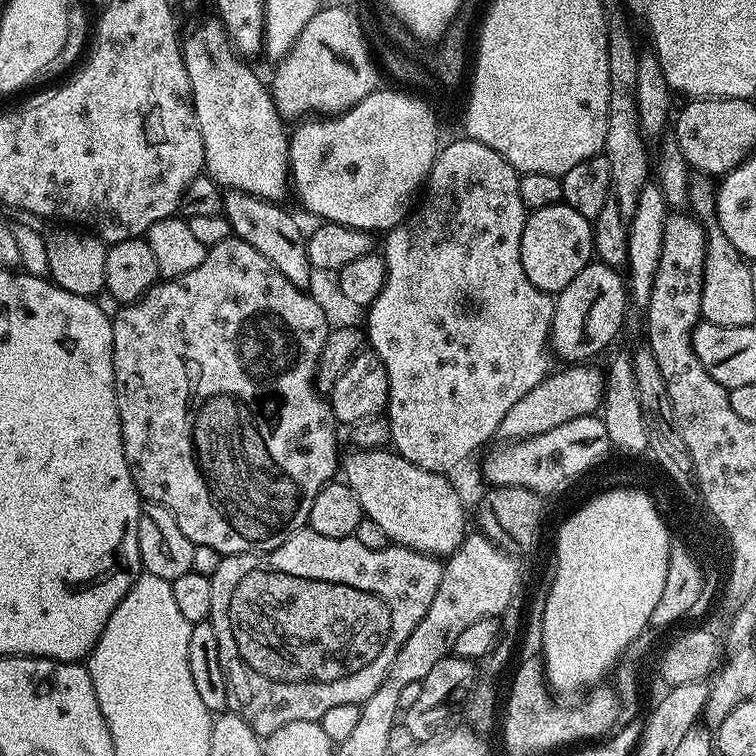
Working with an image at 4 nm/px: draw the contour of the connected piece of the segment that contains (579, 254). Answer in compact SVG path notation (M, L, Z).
M563 202L529 211L522 230L520 253L526 278L530 278L538 290L558 294L570 286L570 282L574 282L574 278L578 278L580 271L593 259L592 224L578 214L578 210Z

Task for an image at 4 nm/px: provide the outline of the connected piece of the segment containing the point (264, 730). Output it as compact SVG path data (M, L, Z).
M307 526L299 528L293 536L286 538L286 542L282 542L282 546L269 552L244 552L240 556L224 556L218 562L218 570L214 570L212 575L214 602L210 623L214 626L214 634L218 634L218 658L222 658L222 670L226 674L228 708L239 713L255 730L256 735L263 738L286 722L319 722L322 714L326 714L326 710L333 706L363 704L388 677L388 671L398 650L402 650L414 626L418 626L426 610L430 610L430 602L434 602L434 594L438 590L438 582L442 582L443 573L444 565L439 559L427 556L424 552L416 552L413 548L389 546L382 550L370 550L353 537L326 538L326 534L318 534Z

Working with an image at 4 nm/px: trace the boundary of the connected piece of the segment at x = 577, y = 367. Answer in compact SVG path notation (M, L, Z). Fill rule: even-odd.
M576 362L571 366L564 366L561 372L549 371L543 380L538 382L510 410L506 410L506 418L502 418L499 435L504 438L523 438L536 436L538 433L552 430L562 422L570 422L574 418L590 416L601 411L605 402L606 376L602 371L591 368L588 362Z

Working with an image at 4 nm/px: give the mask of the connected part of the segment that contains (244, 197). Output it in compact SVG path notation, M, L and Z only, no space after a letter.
M228 190L222 196L222 210L230 221L233 233L239 240L250 242L250 246L254 246L254 250L258 250L258 254L262 254L262 258L266 258L271 262L277 270L284 275L296 288L304 290L309 286L312 280L314 269L310 258L308 257L308 241L306 239L305 229L300 229L300 224L287 212L284 208L279 208L279 203L263 200L260 196L251 196L248 192L238 192Z

